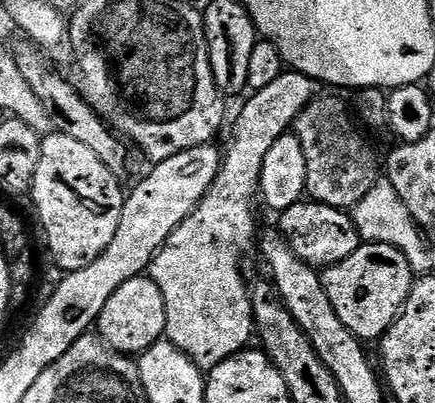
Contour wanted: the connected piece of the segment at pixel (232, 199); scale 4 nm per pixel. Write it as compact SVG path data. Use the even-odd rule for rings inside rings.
M286 70L279 74L279 78L275 78L275 82L263 86L263 90L252 93L248 98L249 101L241 108L241 113L237 116L237 121L233 124L233 141L226 147L223 152L221 169L215 178L215 182L211 182L211 186L207 190L207 194L199 202L199 206L195 206L195 210L188 216L181 225L172 232L167 238L167 242L153 255L153 261L150 262L147 274L155 282L155 286L159 286L159 290L163 294L163 306L167 306L167 322L165 323L164 339L171 341L176 348L183 350L191 358L191 362L195 362L195 366L202 370L208 370L219 366L219 362L227 362L234 356L236 352L246 351L250 347L249 339L252 341L255 336L253 326L253 307L249 301L250 285L245 284L245 276L241 273L241 259L244 258L245 252L254 251L255 241L259 236L259 227L257 228L257 204L259 208L259 197L261 194L261 171L263 170L263 158L267 158L271 146L275 146L275 142L281 136L286 135L296 125L299 114L303 114L303 110L316 100L319 95L318 81L312 80L307 74Z

